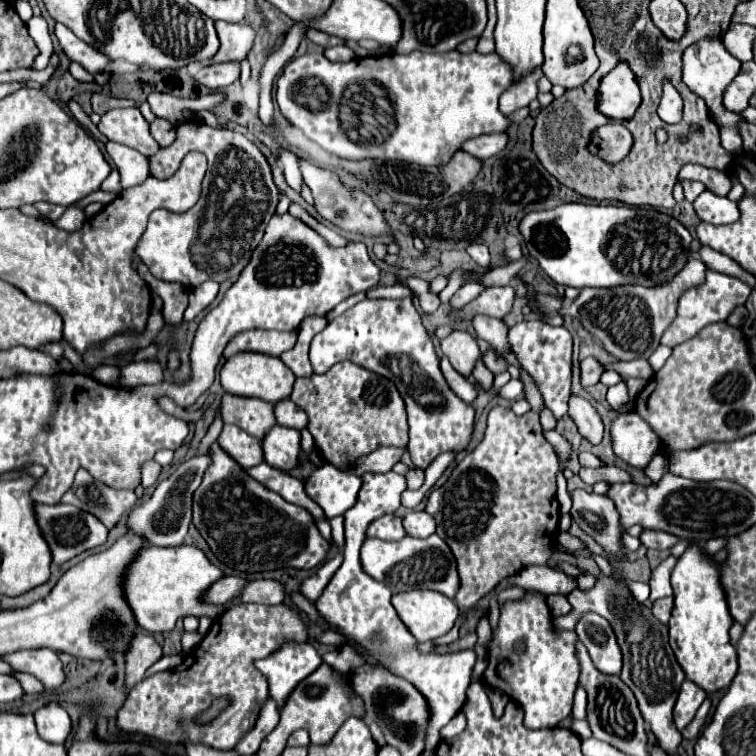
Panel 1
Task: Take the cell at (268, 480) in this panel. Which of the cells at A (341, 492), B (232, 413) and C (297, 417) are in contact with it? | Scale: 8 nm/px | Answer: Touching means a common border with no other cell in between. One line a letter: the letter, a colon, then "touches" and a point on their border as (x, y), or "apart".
A: touches (314, 500)
B: apart
C: apart

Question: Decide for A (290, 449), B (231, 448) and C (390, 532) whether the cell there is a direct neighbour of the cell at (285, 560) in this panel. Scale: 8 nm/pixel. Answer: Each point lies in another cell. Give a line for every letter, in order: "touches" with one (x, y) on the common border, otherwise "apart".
A: apart
B: touches (229, 455)
C: apart

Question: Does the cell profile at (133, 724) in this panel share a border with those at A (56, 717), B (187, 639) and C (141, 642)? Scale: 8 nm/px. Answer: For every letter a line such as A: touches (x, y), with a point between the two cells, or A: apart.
A: apart
B: touches (196, 646)
C: touches (137, 683)

